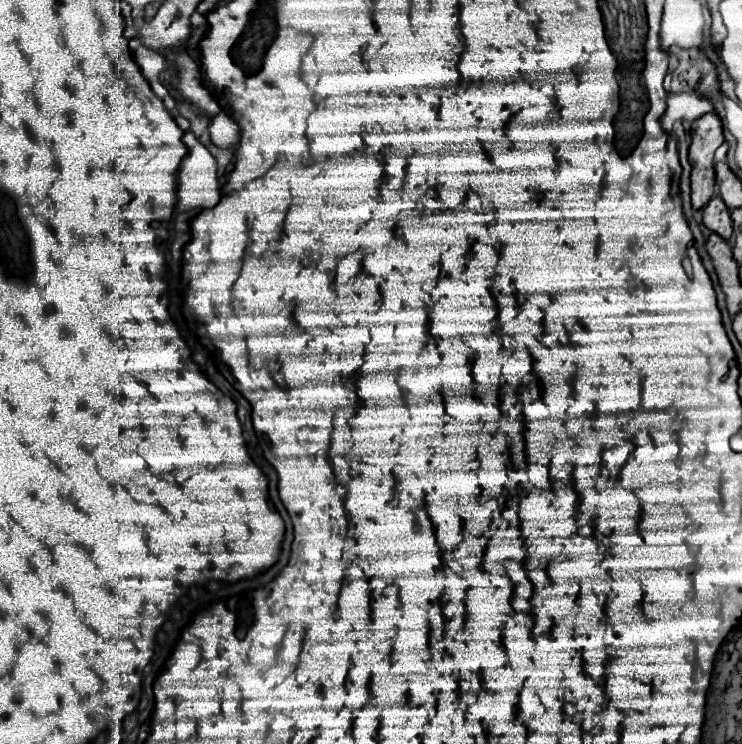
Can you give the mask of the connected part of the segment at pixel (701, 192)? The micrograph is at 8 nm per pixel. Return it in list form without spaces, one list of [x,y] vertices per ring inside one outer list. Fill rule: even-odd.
[[[716,112],[696,118],[690,126],[690,164],[692,164],[692,206],[702,208],[714,196],[714,152],[724,142],[722,120]]]

